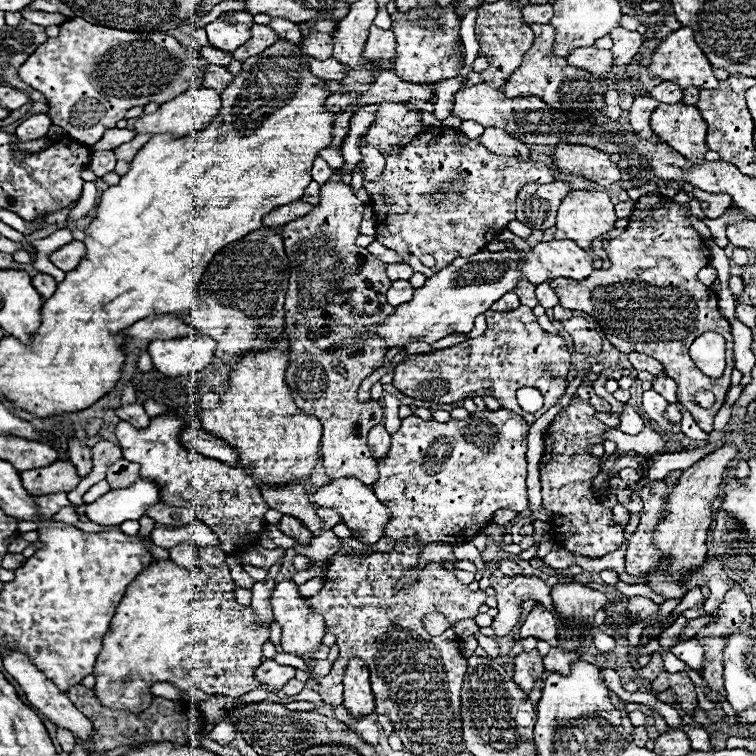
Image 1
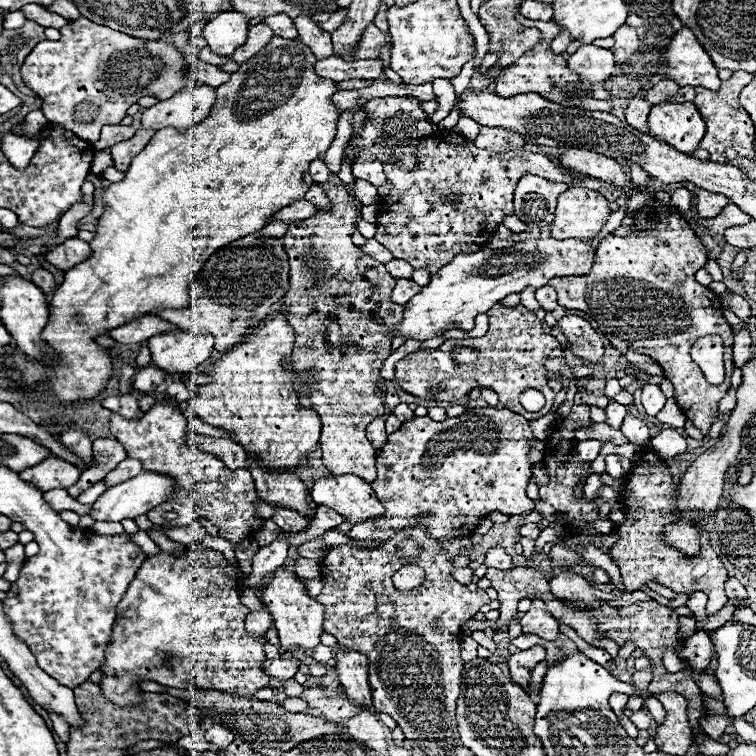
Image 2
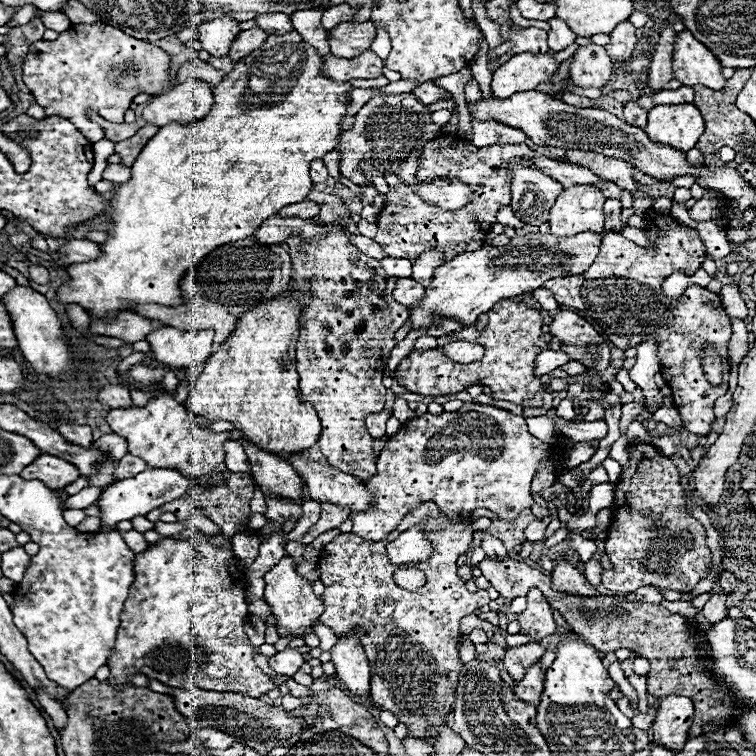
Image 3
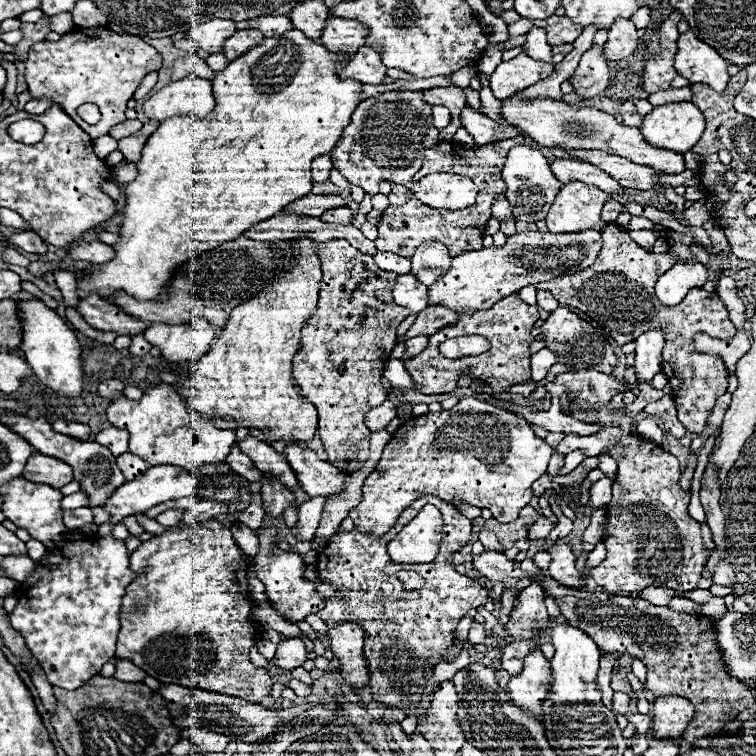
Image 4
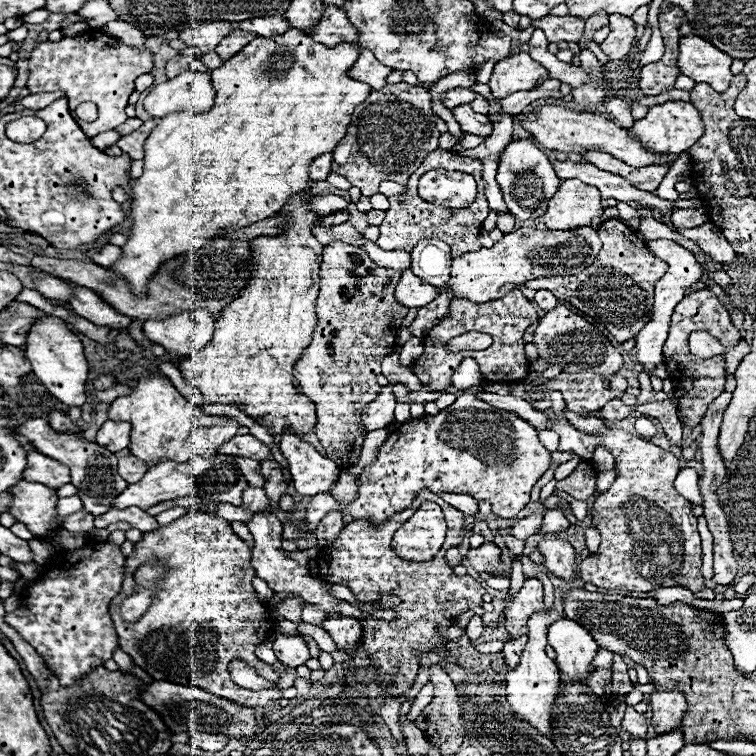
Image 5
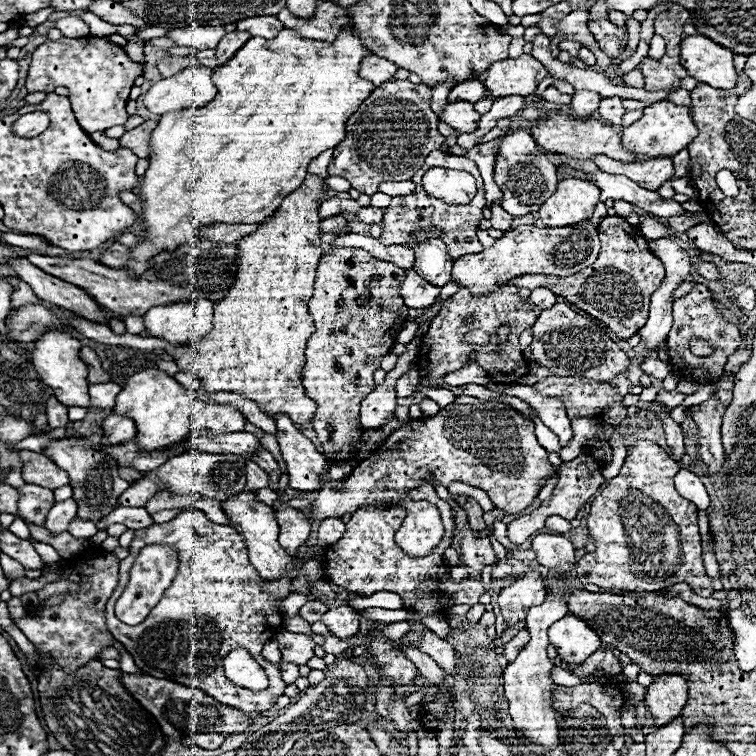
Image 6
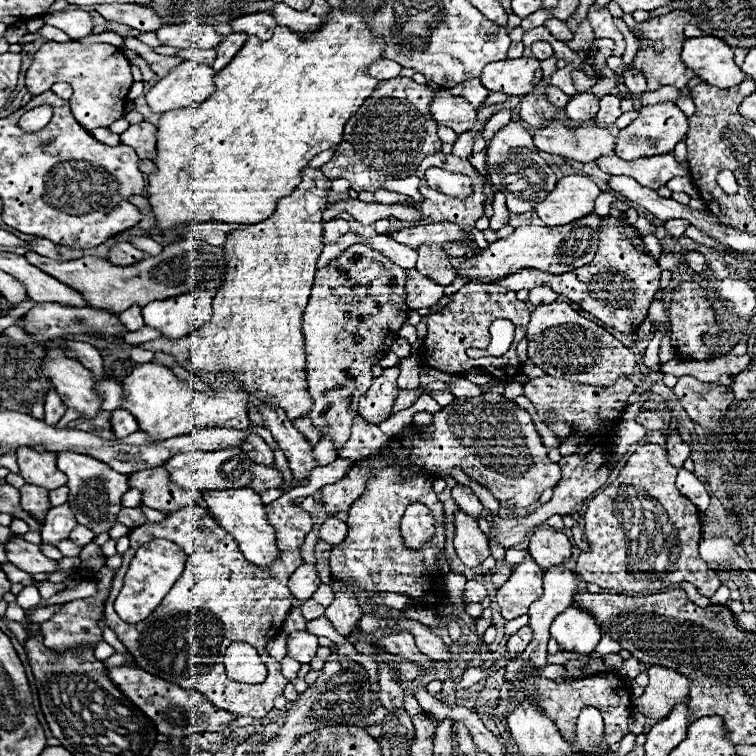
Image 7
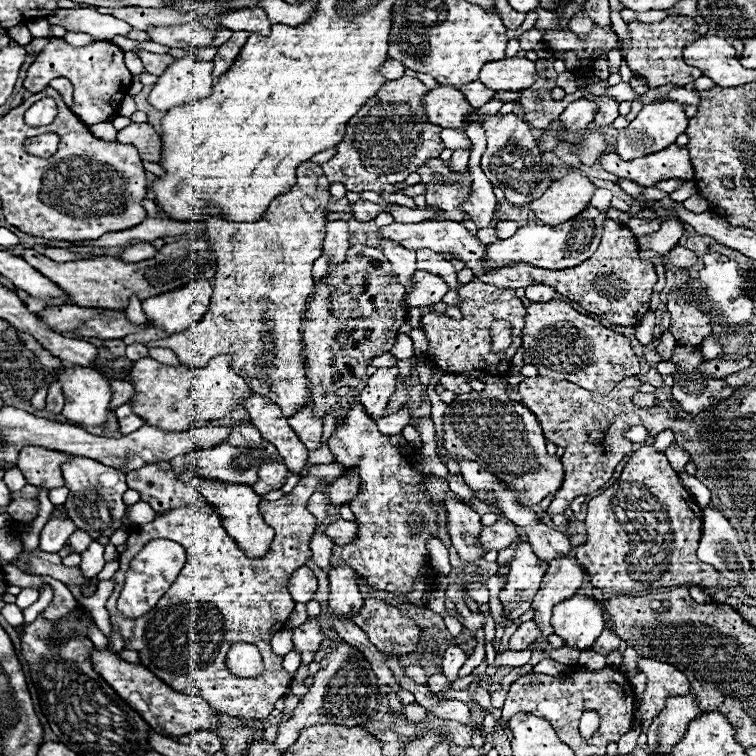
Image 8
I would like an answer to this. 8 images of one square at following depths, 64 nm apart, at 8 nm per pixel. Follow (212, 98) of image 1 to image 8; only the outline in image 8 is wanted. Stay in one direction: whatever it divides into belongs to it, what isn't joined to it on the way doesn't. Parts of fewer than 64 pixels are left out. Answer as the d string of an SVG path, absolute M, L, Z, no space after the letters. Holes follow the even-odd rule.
M194 56L178 58L154 84L148 102L156 110L170 110L212 94L212 62L196 60Z

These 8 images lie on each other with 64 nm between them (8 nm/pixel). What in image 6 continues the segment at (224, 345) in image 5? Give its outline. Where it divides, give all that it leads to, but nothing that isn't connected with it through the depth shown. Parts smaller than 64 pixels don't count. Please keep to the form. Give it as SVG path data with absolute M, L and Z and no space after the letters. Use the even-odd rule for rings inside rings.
M308 176L304 184L286 196L276 214L264 222L254 234L244 236L238 246L238 274L236 282L230 288L228 296L216 304L214 308L214 326L210 336L192 346L172 346L158 338L140 338L134 334L116 336L108 324L94 324L86 318L74 316L74 312L64 310L52 302L40 300L32 288L18 280L8 278L14 284L12 306L22 304L42 304L50 310L56 310L58 318L64 324L70 324L82 336L112 344L112 346L128 346L152 352L162 348L170 356L176 358L176 364L182 372L198 378L208 394L216 392L234 392L250 398L258 404L258 408L276 420L276 414L286 414L294 422L296 428L308 428L316 404L310 400L302 388L302 380L298 376L304 364L304 350L314 334L314 322L308 312L308 302L314 294L314 278L318 262L324 254L322 242L318 236L318 202L324 198L322 194L324 178Z

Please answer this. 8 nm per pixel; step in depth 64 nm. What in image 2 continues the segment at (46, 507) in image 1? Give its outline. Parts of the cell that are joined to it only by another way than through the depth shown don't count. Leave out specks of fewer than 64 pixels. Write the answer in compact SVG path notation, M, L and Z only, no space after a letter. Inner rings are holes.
M58 490L46 492L46 494L44 494L44 500L46 500L46 504L48 504L52 510L56 510L56 512L60 512L60 510L74 510L74 512L78 512L80 516L84 516L84 514L90 512L90 506L82 506L80 502L76 502L74 498L70 498L66 490L64 490L64 492L58 492Z

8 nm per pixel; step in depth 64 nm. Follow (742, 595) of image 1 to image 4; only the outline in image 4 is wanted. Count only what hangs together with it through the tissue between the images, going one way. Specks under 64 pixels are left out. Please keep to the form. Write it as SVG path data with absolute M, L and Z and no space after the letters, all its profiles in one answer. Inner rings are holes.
M720 560L714 572L714 584L720 586L734 586L736 584L736 572L728 560Z

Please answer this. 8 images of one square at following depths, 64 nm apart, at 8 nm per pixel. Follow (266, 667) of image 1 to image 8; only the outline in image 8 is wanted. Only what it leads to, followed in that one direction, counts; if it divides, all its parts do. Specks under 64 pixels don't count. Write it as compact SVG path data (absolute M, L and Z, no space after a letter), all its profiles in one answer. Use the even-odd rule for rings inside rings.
M308 618L300 628L292 630L294 650L300 652L302 664L310 664L314 660L314 654L320 648L322 640L324 640L324 636L316 626L316 618Z

